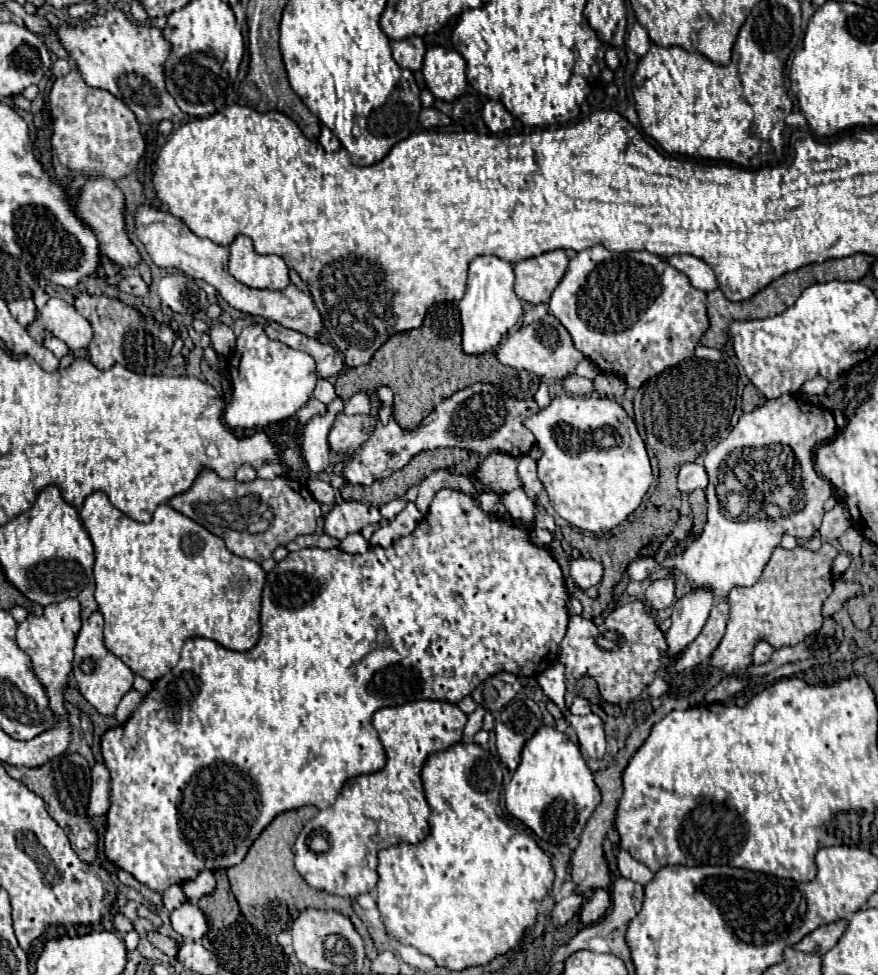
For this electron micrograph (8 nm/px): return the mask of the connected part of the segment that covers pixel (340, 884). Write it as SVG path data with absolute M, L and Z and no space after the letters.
M419 700L395 708L381 708L375 712L373 726L379 732L381 744L387 752L387 764L379 772L349 778L341 788L335 804L321 810L313 820L309 820L303 826L295 842L295 868L299 870L299 874L305 878L309 886L343 898L353 898L355 894L371 892L379 882L377 852L381 848L389 848L401 842L417 844L429 836L431 808L425 800L425 792L421 784L421 768L431 754L449 750L451 746L459 744L463 740L465 724L467 724L467 716L455 704L437 702L437 700Z

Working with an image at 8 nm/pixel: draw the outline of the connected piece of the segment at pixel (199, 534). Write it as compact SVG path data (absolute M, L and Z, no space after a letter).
M93 492L85 498L79 518L95 546L95 600L105 618L105 646L121 658L133 674L151 682L159 680L177 664L183 642L197 636L209 638L235 652L251 650L257 644L261 632L261 590L265 584L265 572L257 562L235 556L225 548L219 536L173 510L169 504L161 504L151 522L141 524L119 512L103 492Z

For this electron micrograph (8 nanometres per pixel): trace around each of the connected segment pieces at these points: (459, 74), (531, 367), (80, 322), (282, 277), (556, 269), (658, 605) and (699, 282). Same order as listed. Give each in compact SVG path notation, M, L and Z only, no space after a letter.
M433 46L423 60L423 76L435 98L453 102L465 92L465 60L457 50Z
M547 314L543 320L537 320L533 324L513 330L499 344L495 356L505 366L511 366L515 370L527 370L545 380L557 380L557 382L571 376L575 372L575 366L583 360L583 354L575 350L569 332L563 328L563 324L553 314Z
M51 298L41 310L41 320L45 324L45 330L65 342L71 352L83 350L91 342L91 324L75 310L75 306L67 304L65 300Z
M239 234L229 244L229 274L243 282L249 288L267 288L267 290L283 290L289 284L289 268L279 256L259 256L253 250L251 238Z
M551 250L515 264L515 292L529 304L547 302L565 276L569 258L565 250Z
M669 572L665 578L653 580L651 586L645 592L645 600L653 610L669 608L675 602L675 578L673 572Z
M675 254L675 256L669 256L667 262L673 268L677 268L679 272L683 272L697 290L711 292L711 290L717 288L715 274L713 274L713 270L703 260L691 256L691 254Z

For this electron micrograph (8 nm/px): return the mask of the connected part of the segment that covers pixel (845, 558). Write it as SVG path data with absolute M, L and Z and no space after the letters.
M841 552L837 558L835 558L835 562L833 562L833 574L835 576L841 576L847 568L849 568L849 564L851 564L851 558L849 558L849 554L845 554L845 552Z

